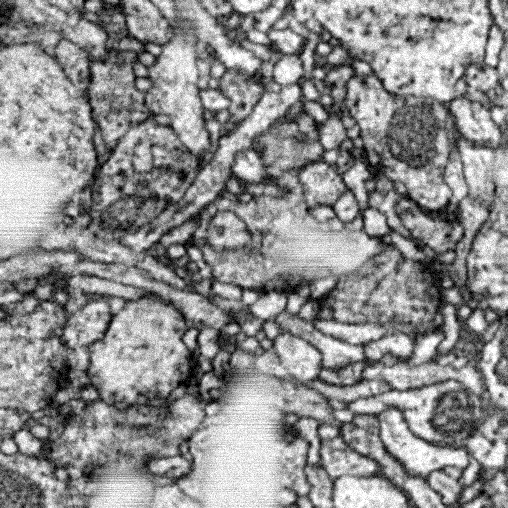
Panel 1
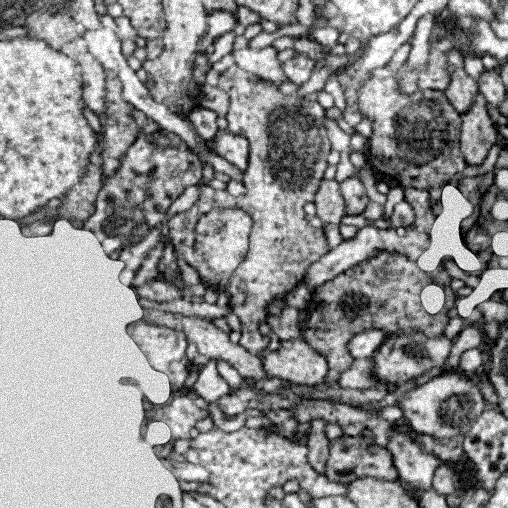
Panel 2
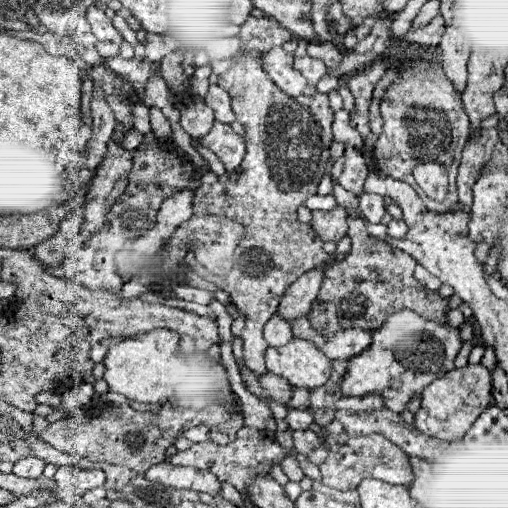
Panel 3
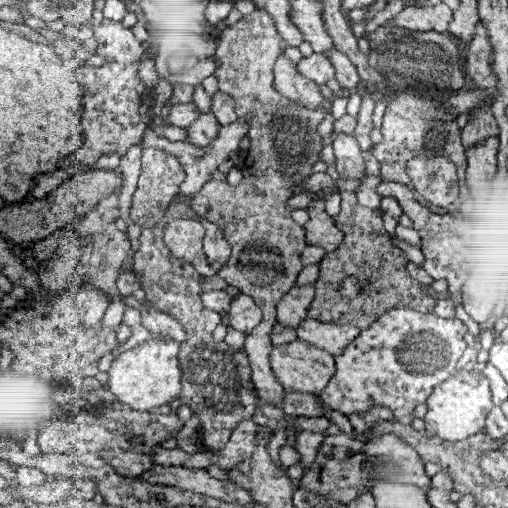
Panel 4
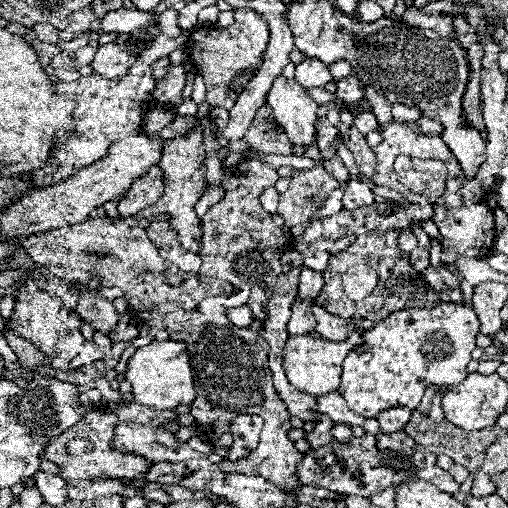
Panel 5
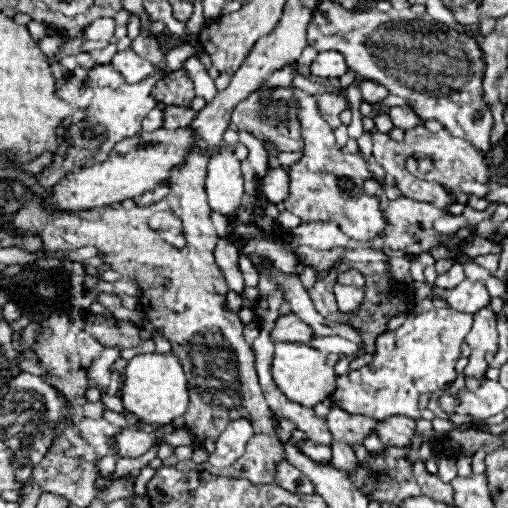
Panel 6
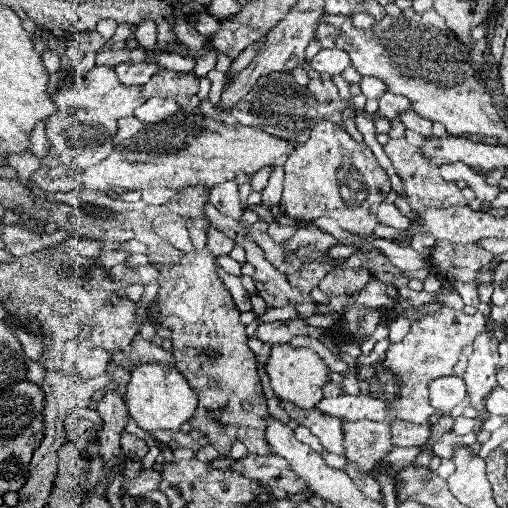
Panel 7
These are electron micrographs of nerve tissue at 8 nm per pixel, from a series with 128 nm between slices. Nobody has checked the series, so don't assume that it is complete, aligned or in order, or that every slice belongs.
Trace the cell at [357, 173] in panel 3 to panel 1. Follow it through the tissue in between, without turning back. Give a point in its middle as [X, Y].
[347, 209]

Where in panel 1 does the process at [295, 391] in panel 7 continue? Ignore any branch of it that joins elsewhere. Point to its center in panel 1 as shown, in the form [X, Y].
[292, 359]

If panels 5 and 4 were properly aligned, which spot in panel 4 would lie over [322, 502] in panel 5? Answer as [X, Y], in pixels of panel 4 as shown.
[311, 507]

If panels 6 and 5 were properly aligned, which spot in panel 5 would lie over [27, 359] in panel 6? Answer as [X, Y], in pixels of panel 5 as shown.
[16, 364]

